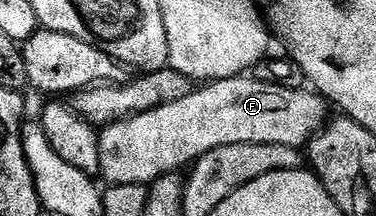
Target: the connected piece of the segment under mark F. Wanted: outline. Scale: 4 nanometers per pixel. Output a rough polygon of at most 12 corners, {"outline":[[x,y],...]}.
{"outline":[[254,76],[120,118],[104,183],[141,184],[227,144],[303,148],[329,121],[304,88]]}

